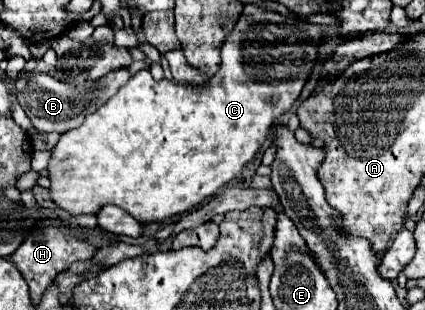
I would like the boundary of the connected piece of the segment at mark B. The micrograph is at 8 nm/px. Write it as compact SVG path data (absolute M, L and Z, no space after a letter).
M116 69L116 71L108 73L106 77L102 77L100 81L88 81L84 85L70 87L70 85L64 85L46 73L28 73L20 81L16 81L18 103L26 111L26 115L30 117L32 125L38 131L64 133L74 127L80 127L82 119L88 113L96 111L100 105L104 105L128 81L128 77L130 77L130 73L126 69Z

